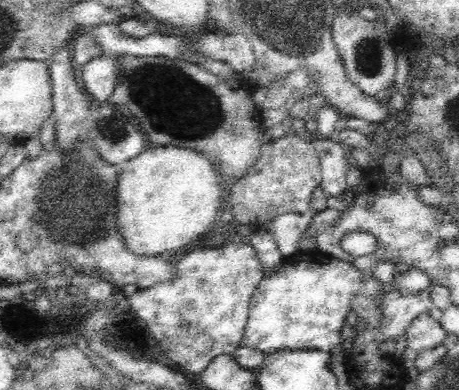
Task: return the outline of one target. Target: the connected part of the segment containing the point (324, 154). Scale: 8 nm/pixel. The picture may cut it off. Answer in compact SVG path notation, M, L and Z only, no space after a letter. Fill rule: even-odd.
M316 135L314 149L318 151L321 163L320 187L328 196L340 196L346 194L346 171L349 164L344 149L340 147L336 138L325 138Z

